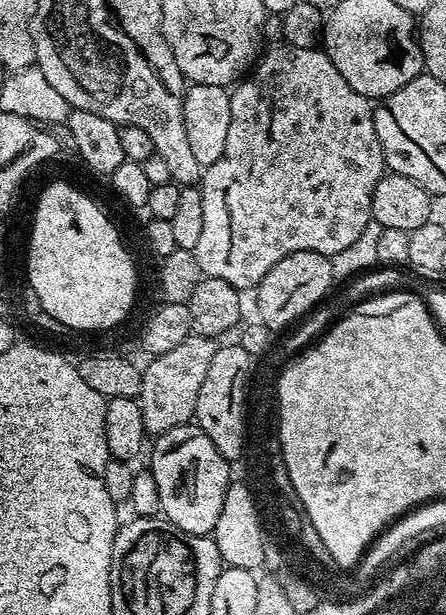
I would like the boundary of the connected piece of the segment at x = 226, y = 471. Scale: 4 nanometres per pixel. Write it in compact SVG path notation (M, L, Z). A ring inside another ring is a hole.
M194 422L169 429L154 443L149 470L153 481L157 481L157 493L161 493L162 518L190 535L210 536L217 525L217 517L221 517L227 486L233 481L232 464Z

